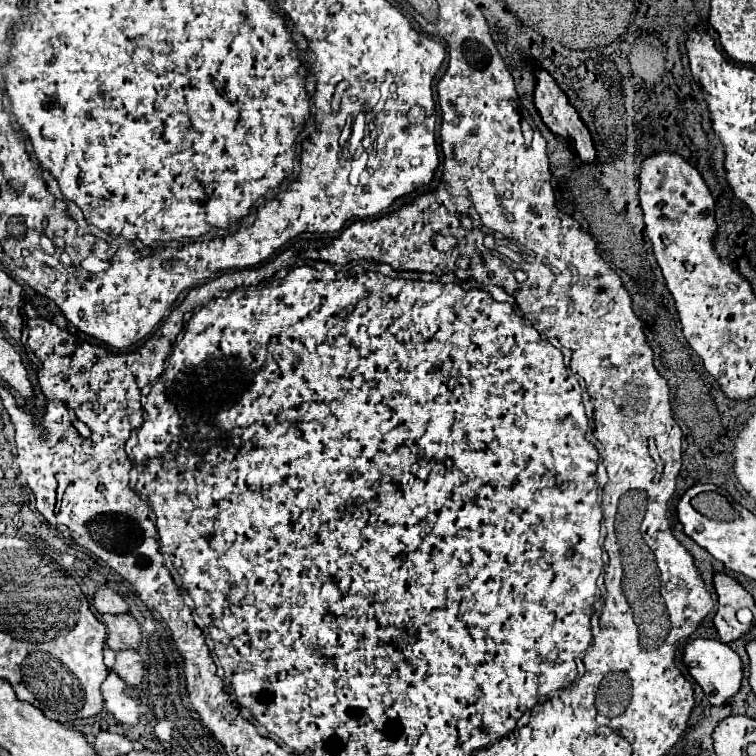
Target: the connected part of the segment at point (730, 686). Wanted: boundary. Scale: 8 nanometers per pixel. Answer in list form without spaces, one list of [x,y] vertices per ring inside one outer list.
[[[696,638],[684,646],[682,660],[690,664],[688,668],[690,676],[702,686],[712,706],[722,706],[724,700],[728,700],[738,692],[742,682],[742,662],[740,662],[740,656],[728,644],[718,640],[708,640],[708,638]]]

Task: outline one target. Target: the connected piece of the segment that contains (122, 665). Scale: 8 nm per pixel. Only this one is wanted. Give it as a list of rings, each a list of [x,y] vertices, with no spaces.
[[[134,650],[118,652],[116,654],[116,664],[112,668],[128,686],[138,686],[144,678],[144,662],[142,656]]]

